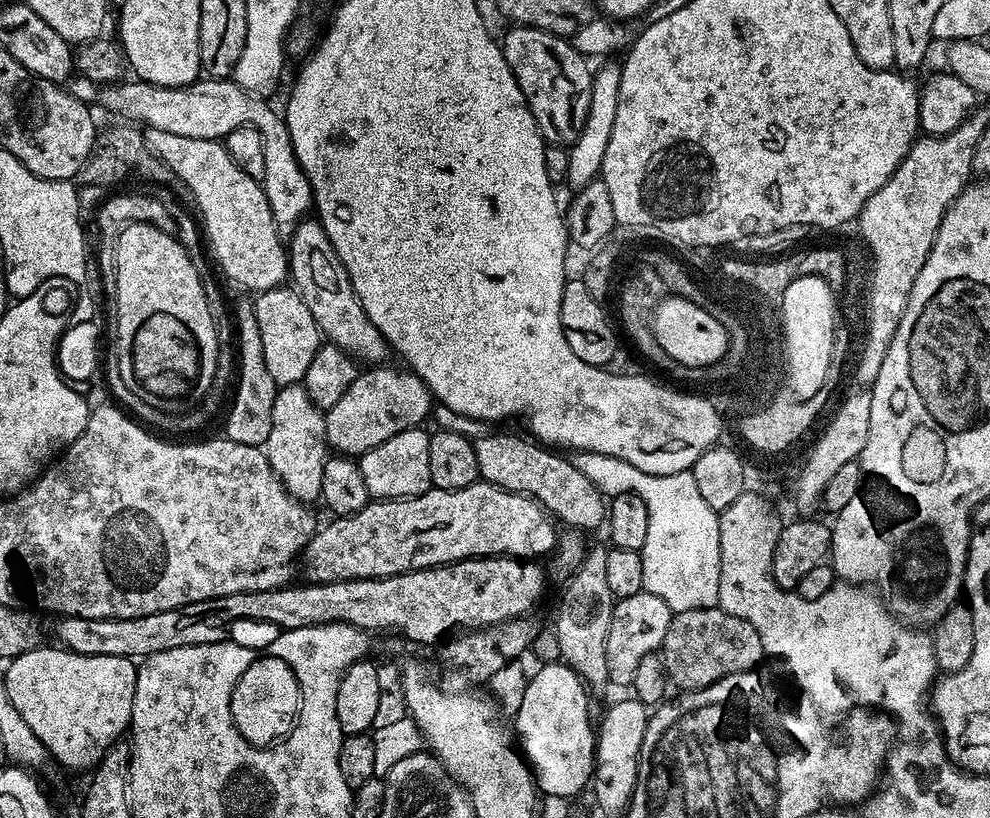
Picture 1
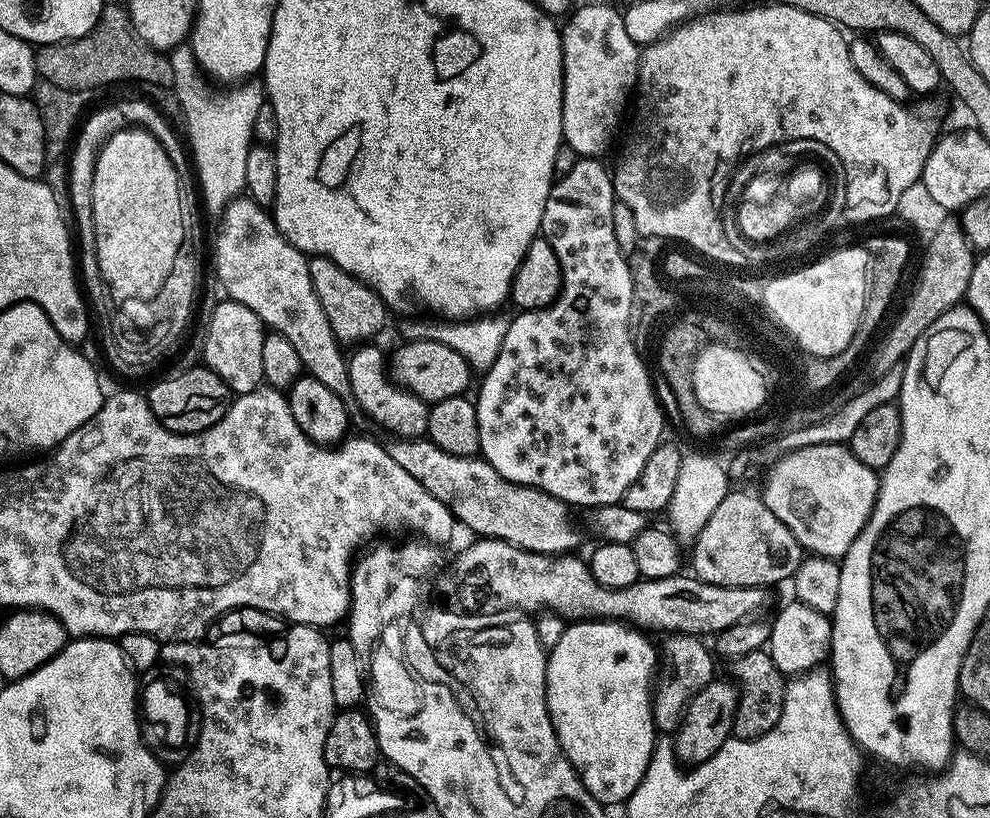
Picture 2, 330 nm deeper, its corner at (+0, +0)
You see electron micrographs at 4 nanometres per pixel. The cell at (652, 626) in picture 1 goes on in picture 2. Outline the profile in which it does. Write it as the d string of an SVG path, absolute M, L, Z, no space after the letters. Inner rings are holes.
M672 634L668 640L658 648L658 671L654 676L654 691L652 694L652 717L656 723L656 731L660 734L675 733L680 724L680 718L684 715L684 707L687 706L694 694L702 690L714 679L712 672L716 668L717 661L714 659L714 652L708 648L703 639L698 636L681 636Z

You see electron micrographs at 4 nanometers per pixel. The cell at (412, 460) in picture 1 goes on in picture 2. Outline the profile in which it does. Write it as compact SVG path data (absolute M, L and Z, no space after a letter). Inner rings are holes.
M369 342L359 345L356 353L348 356L348 373L350 374L350 386L352 387L352 400L357 404L374 423L386 431L392 432L396 438L420 438L428 431L428 403L418 398L413 392L401 388L392 379L389 361L386 352L375 348L375 343Z

